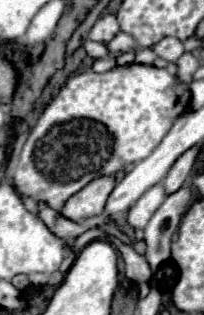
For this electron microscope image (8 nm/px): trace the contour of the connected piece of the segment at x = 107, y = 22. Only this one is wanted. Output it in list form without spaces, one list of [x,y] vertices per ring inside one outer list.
[[[104,16],[104,18],[100,18],[94,24],[94,28],[92,28],[92,40],[108,44],[118,32],[120,32],[120,26],[118,26],[116,16]]]

